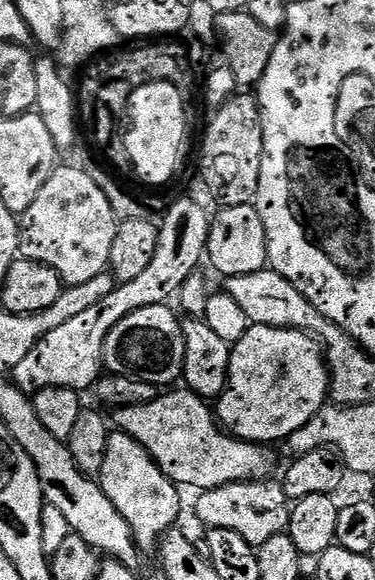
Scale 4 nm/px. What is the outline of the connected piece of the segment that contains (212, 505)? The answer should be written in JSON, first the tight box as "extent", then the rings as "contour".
{"extent":[205,478,291,546],"contour":[[[274,478],[264,480],[241,480],[221,490],[205,493],[206,512],[210,515],[210,524],[224,530],[234,530],[253,546],[276,538],[276,534],[286,532],[290,527],[291,497],[287,496],[285,487]]]}

